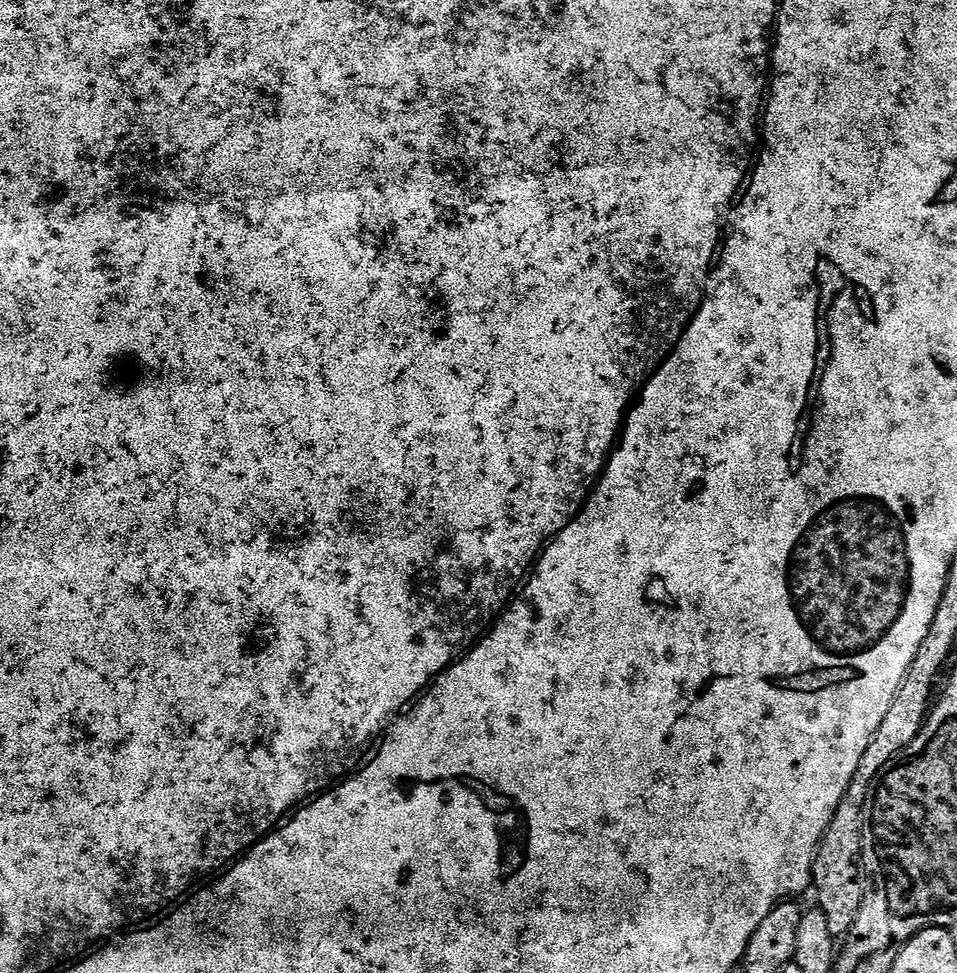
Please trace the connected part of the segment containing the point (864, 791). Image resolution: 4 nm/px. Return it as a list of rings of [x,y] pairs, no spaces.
[[[869,754],[858,762],[858,770],[854,778],[850,778],[850,786],[820,840],[816,849],[816,860],[812,864],[812,884],[816,888],[815,903],[826,914],[826,922],[830,922],[833,934],[844,934],[852,927],[858,918],[862,898],[864,897],[864,884],[862,883],[862,841],[860,835],[864,829],[864,803],[868,801],[868,791],[876,781],[880,769],[888,765],[889,757]]]

